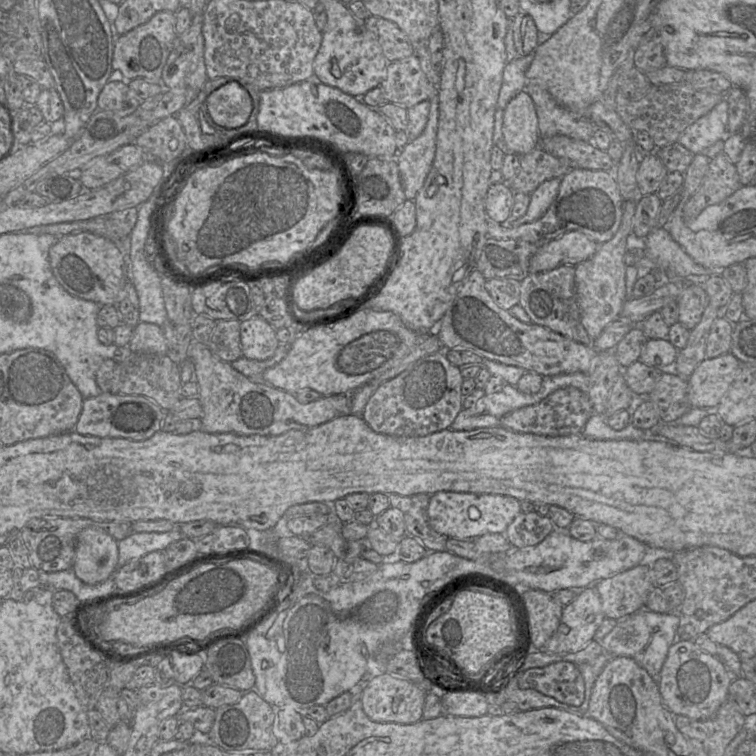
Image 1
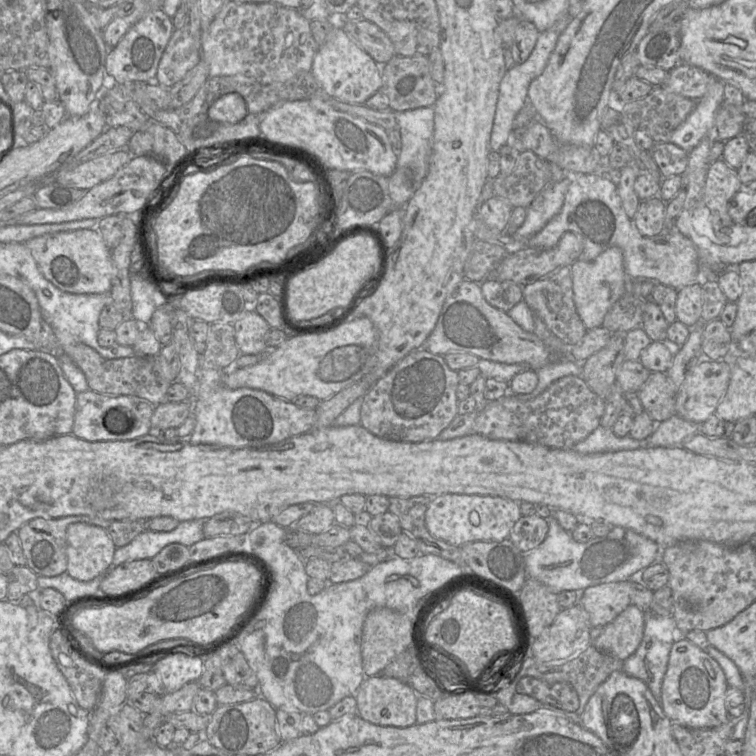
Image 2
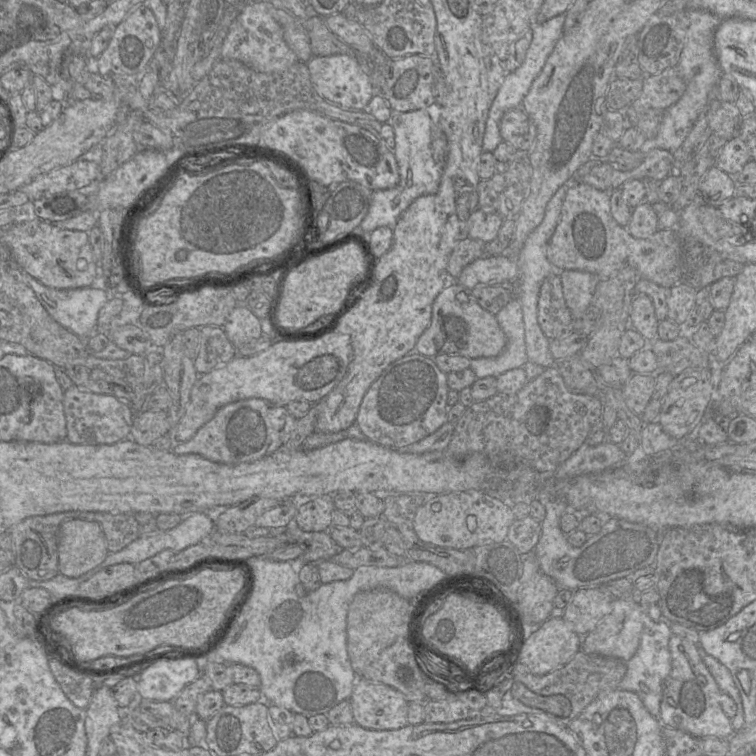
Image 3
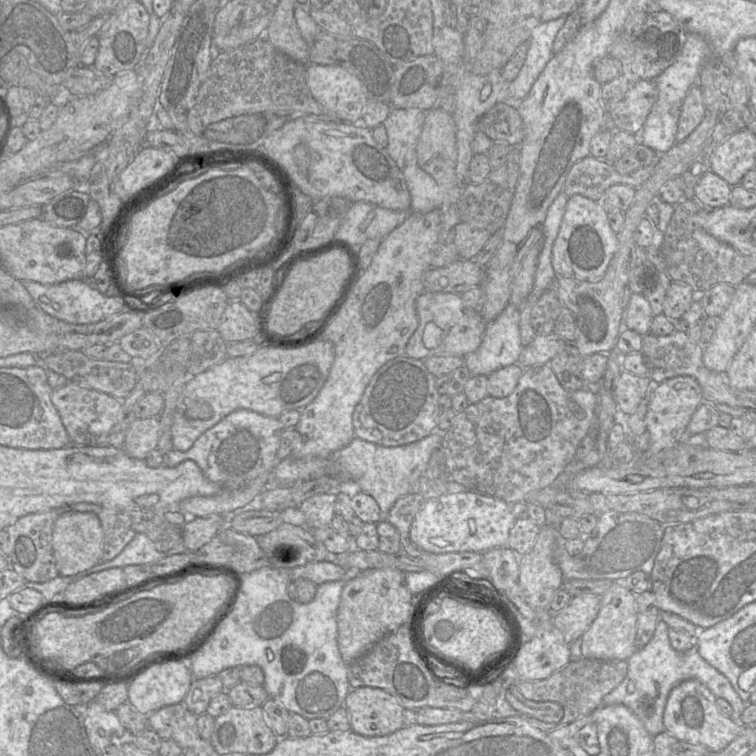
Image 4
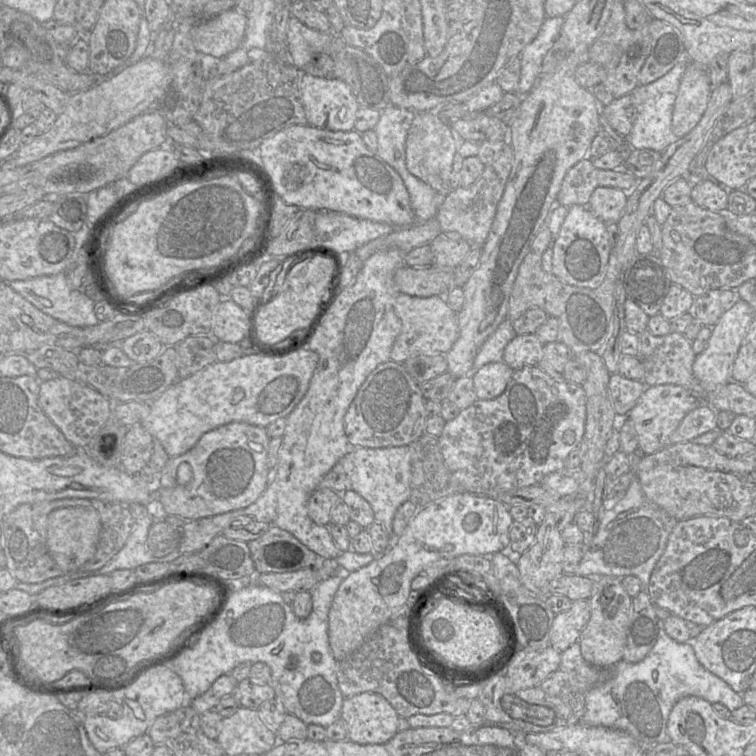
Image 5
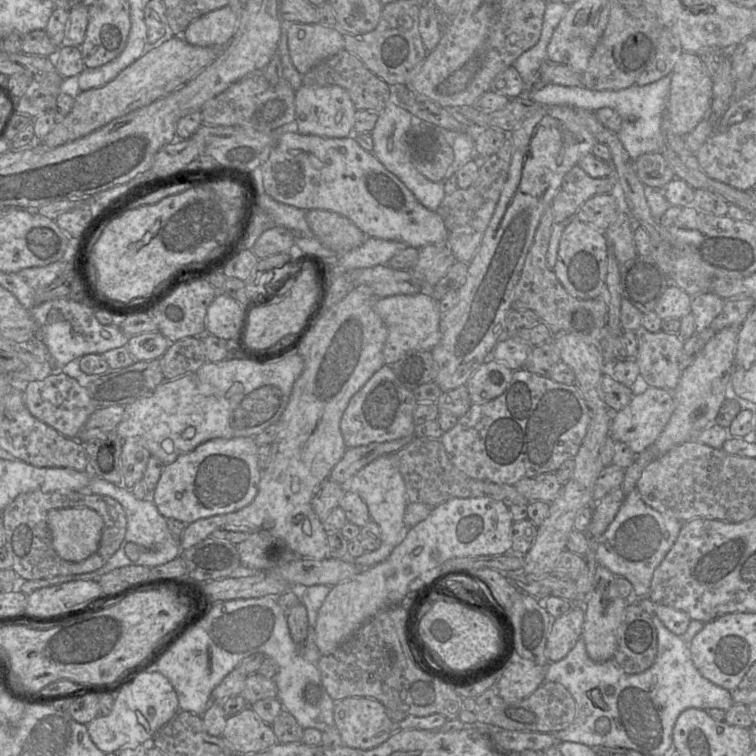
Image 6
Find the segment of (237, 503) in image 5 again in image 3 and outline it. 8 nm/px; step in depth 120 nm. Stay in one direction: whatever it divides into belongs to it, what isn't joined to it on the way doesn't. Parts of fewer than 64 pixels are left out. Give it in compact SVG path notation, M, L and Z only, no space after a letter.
M260 398L239 400L218 409L213 418L190 440L173 444L172 451L177 455L198 454L220 464L250 463L282 448L298 420L285 406L278 406Z

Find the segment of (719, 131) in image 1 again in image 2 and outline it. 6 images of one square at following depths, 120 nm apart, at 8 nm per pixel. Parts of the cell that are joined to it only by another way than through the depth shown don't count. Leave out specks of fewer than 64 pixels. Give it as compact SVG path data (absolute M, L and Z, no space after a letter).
M714 78L706 94L700 98L694 110L673 132L670 143L687 153L691 152L704 138L713 134L715 114L724 101L724 82Z

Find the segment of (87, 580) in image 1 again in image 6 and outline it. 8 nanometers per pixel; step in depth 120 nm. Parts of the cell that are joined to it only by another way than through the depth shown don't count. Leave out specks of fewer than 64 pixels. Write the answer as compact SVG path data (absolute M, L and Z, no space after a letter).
M52 509L47 514L47 521L53 548L63 560L78 563L97 551L104 521L93 509Z

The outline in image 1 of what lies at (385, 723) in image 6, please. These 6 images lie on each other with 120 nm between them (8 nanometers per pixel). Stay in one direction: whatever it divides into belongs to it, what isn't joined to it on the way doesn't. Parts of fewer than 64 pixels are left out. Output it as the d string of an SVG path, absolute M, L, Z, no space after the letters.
M384 673L365 684L361 702L373 722L414 724L423 719L426 694L414 683Z

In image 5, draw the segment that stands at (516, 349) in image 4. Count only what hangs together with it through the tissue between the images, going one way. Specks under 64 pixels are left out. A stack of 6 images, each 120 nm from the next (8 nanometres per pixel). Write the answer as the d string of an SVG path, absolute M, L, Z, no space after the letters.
M506 318L478 350L473 368L478 370L487 363L503 361L504 348L515 336L512 320Z

